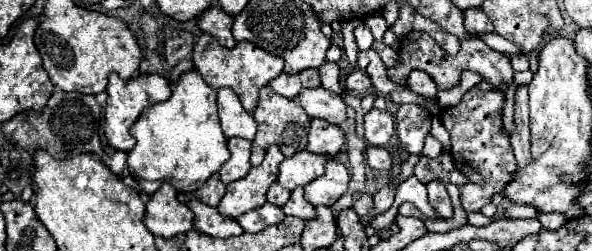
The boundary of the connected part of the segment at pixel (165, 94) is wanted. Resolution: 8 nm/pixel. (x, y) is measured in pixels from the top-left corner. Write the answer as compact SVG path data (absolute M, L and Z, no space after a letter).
M110 74L110 82L106 86L108 92L108 102L104 108L104 134L108 138L108 144L116 150L124 150L128 152L132 148L132 136L128 132L128 128L132 126L132 122L142 114L144 108L154 106L156 102L164 102L170 98L170 82L164 80L164 76L156 76L156 74L140 74L134 76L130 80L122 80L118 74Z

